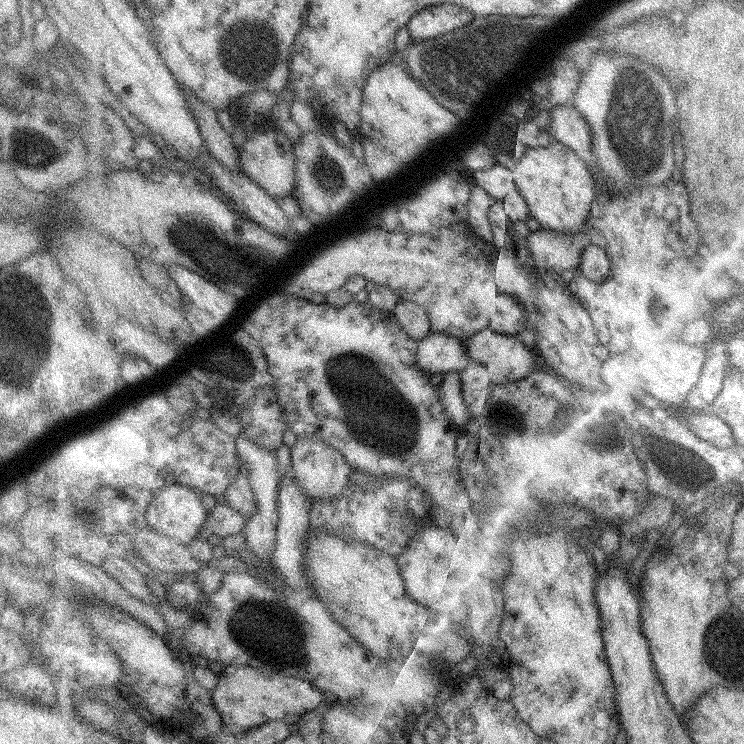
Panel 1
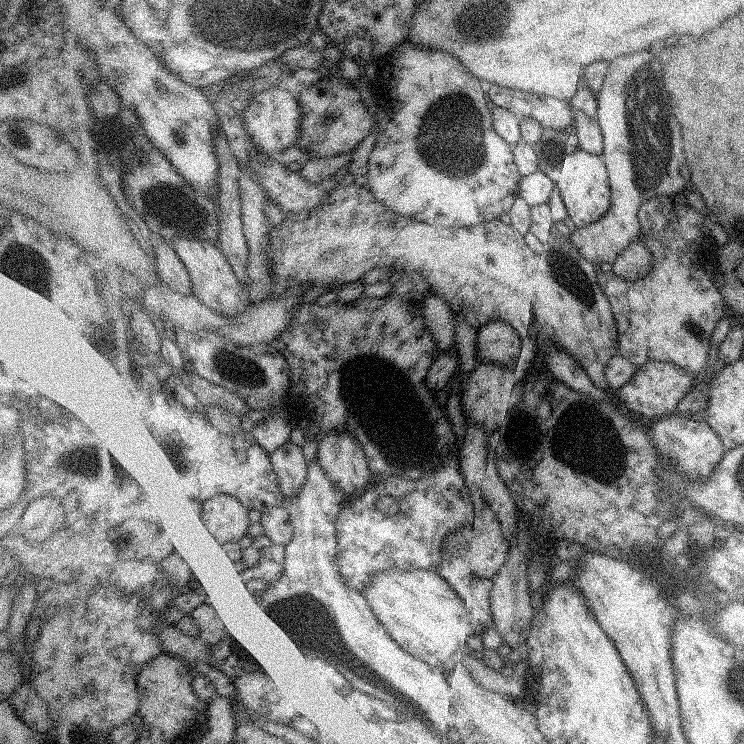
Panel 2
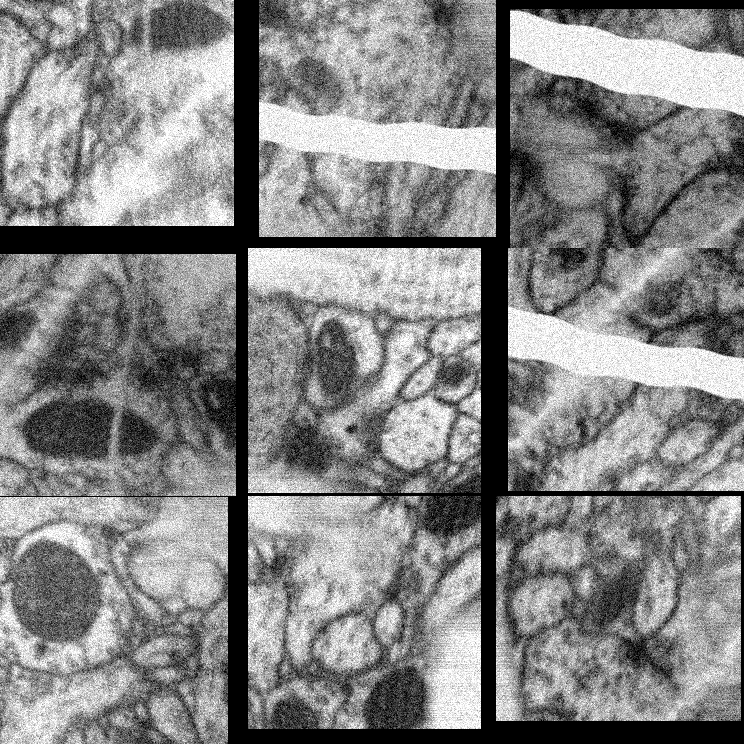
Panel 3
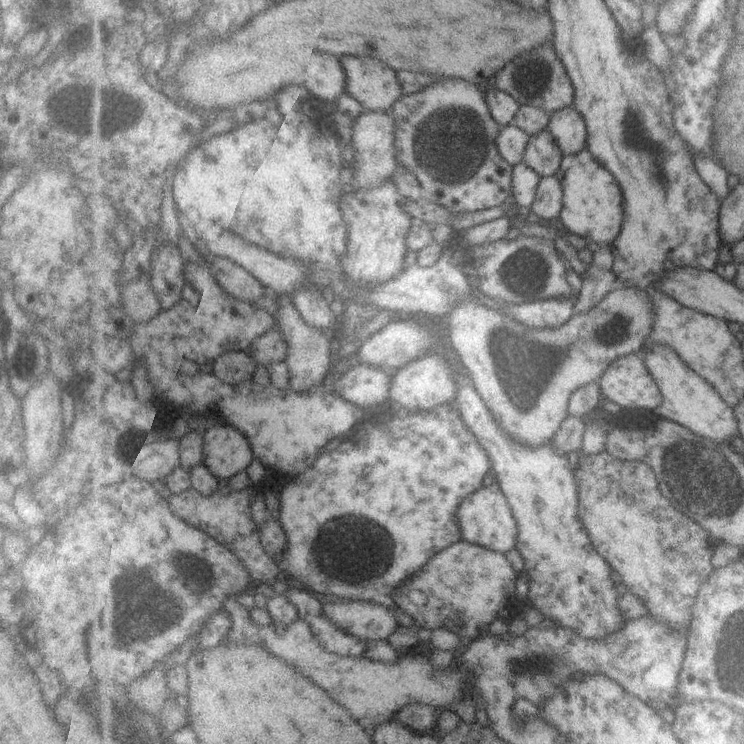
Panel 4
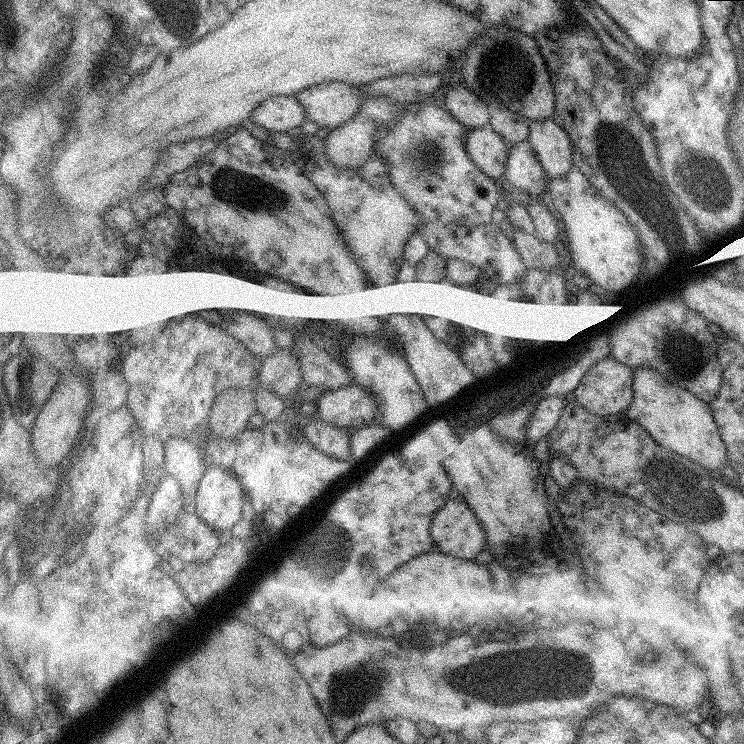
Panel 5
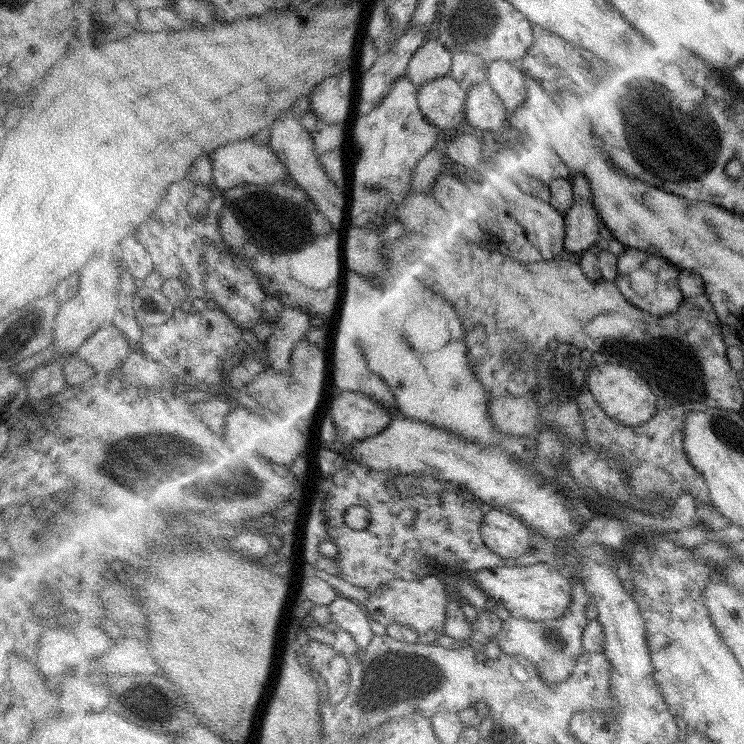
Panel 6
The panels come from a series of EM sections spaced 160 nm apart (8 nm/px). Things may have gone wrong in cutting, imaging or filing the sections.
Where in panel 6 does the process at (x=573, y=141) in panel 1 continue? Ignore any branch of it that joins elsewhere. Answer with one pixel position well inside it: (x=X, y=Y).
(x=508, y=79)

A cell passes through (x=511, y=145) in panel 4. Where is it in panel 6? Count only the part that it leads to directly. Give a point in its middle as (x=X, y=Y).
(x=444, y=102)

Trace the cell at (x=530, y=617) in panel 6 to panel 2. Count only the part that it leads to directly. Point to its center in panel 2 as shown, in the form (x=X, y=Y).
(x=429, y=619)

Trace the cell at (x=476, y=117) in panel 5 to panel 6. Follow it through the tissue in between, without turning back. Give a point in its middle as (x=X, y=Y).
(x=431, y=61)

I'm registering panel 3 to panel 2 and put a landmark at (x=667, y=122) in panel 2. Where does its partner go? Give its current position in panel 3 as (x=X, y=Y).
(x=317, y=386)

